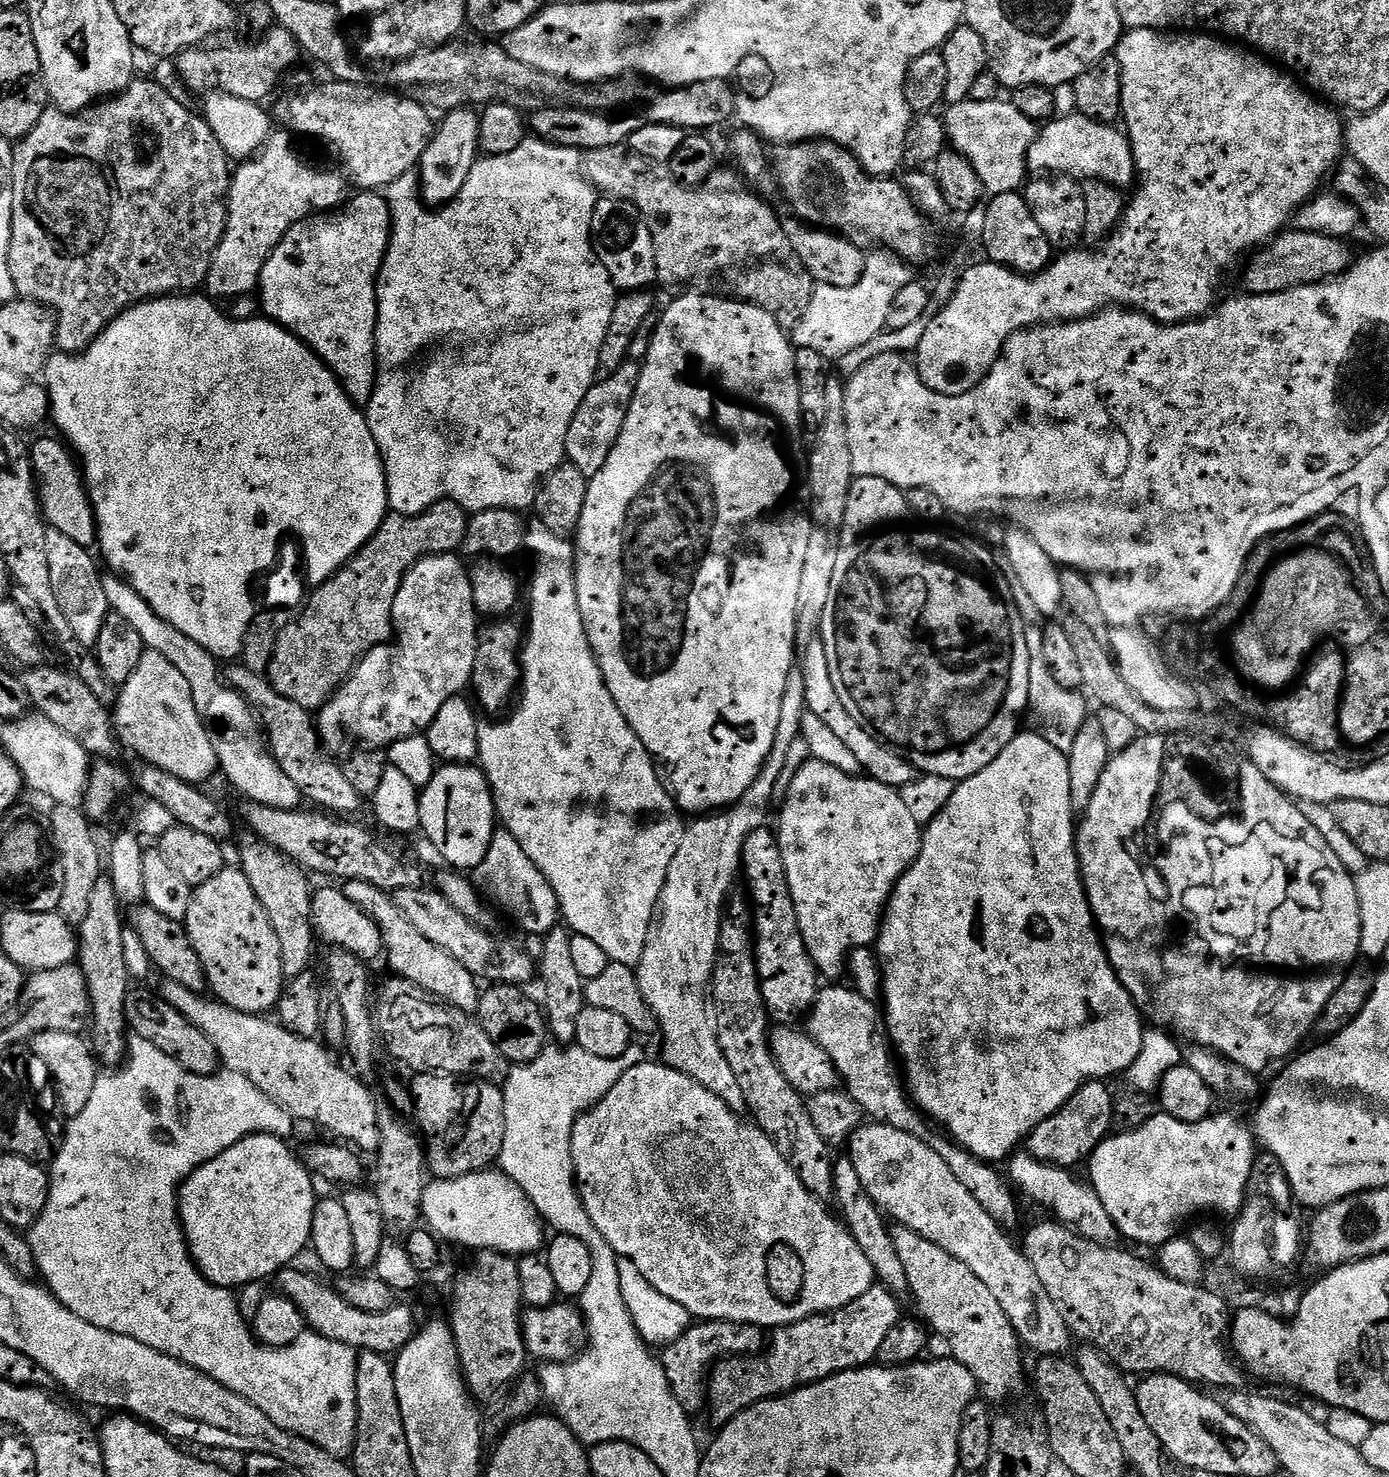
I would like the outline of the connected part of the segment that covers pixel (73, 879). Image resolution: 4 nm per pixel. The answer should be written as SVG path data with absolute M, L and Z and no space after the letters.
M55 805L51 809L50 831L52 849L60 857L62 866L62 902L58 909L60 917L68 924L78 926L90 910L90 897L94 895L94 882L102 879L102 848L96 845L93 825L81 809L74 806Z

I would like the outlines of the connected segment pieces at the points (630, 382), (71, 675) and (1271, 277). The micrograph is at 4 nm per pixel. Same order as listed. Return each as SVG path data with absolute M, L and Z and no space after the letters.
M626 362L614 374L597 379L591 390L582 398L582 406L578 406L578 414L574 414L574 422L570 422L570 430L566 430L566 446L564 454L567 463L572 464L582 474L591 477L606 466L606 458L610 458L610 450L614 450L614 442L618 442L618 434L622 434L622 426L626 426L626 414L630 414L630 402L634 402L634 390L638 390L640 364Z
M48 667L30 668L23 673L22 679L26 686L26 694L30 694L32 699L32 708L58 726L58 729L70 734L70 737L87 750L90 757L112 758L116 748L118 749L118 741L114 716L109 705L95 697L93 691L85 682L79 680L75 672L63 667Z
M1285 230L1268 241L1263 248L1251 253L1247 261L1249 264L1243 265L1243 268L1245 267L1243 291L1253 296L1265 296L1298 286L1333 280L1352 265L1354 253L1346 245L1344 240L1326 238L1322 234Z

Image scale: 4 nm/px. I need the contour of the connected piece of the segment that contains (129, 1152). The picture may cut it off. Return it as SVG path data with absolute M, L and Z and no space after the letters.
M132 1036L128 1042L128 1055L124 1063L115 1070L104 1070L99 1073L94 1082L94 1094L90 1094L90 1102L82 1110L82 1114L71 1117L67 1121L68 1129L64 1132L64 1145L59 1145L54 1159L50 1164L50 1183L48 1185L48 1201L42 1210L42 1214L32 1225L27 1233L28 1245L32 1247L32 1253L36 1259L37 1273L42 1277L43 1283L49 1292L64 1304L71 1312L78 1314L86 1322L98 1326L107 1332L122 1334L126 1338L132 1338L150 1346L154 1350L164 1352L170 1358L180 1360L183 1364L189 1364L197 1368L202 1374L212 1376L219 1384L227 1384L232 1392L239 1392L241 1396L250 1401L262 1414L266 1414L280 1428L285 1428L295 1436L301 1436L304 1440L310 1440L322 1450L326 1450L331 1456L343 1457L351 1453L352 1443L356 1440L356 1358L357 1349L350 1346L342 1346L341 1343L330 1342L315 1334L305 1334L285 1348L265 1348L259 1343L250 1327L249 1321L244 1320L240 1313L240 1304L235 1300L233 1289L220 1288L211 1284L201 1272L196 1269L192 1255L188 1253L188 1244L184 1240L184 1227L180 1224L180 1186L194 1170L198 1170L206 1162L218 1158L230 1146L234 1146L244 1136L258 1134L274 1136L278 1139L289 1139L289 1135L296 1127L296 1121L288 1111L282 1110L273 1100L266 1098L262 1090L258 1090L248 1078L242 1078L242 1074L227 1070L217 1071L214 1076L199 1076L188 1072L174 1058L162 1054L158 1046L146 1042L146 1038Z

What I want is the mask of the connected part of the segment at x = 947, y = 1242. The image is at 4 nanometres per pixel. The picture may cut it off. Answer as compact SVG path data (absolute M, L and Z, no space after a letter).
M875 1122L865 1123L857 1128L856 1133L846 1145L847 1159L852 1161L854 1170L858 1172L858 1178L862 1180L862 1186L866 1188L866 1194L870 1194L872 1201L880 1207L881 1212L887 1214L902 1228L914 1230L922 1238L934 1242L934 1246L942 1246L946 1254L954 1254L958 1262L962 1262L990 1289L990 1295L996 1299L998 1306L1002 1306L1002 1314L1010 1318L1010 1326L1014 1326L1016 1336L1025 1349L1037 1352L1037 1357L1063 1357L1067 1348L1074 1344L1072 1331L1066 1326L1058 1306L1050 1294L1046 1294L1046 1286L1038 1279L1038 1274L1030 1262L1024 1257L1023 1251L1011 1240L1009 1233L1001 1228L986 1210L958 1182L958 1178L950 1171L950 1166L930 1150L930 1146L924 1140L914 1138L902 1130L898 1130L889 1124Z

